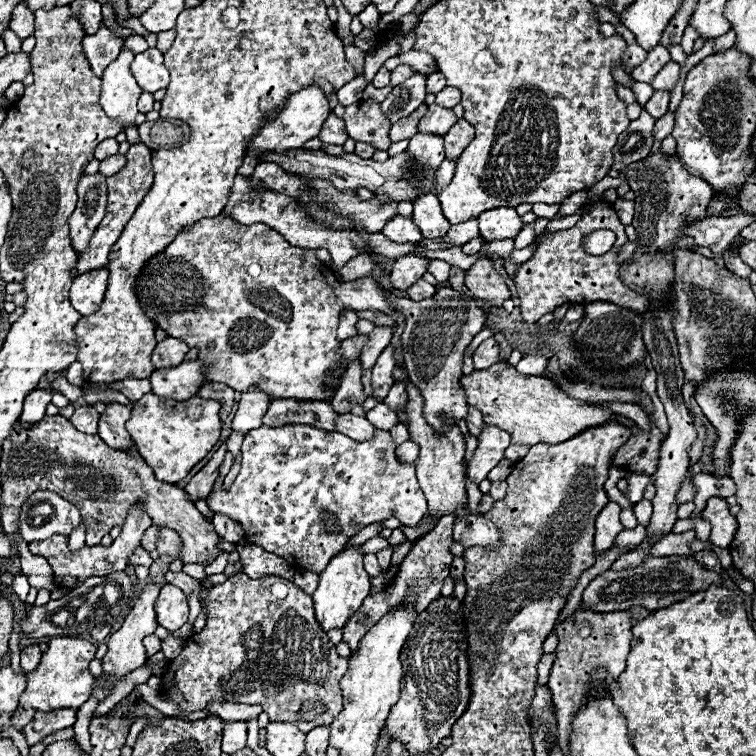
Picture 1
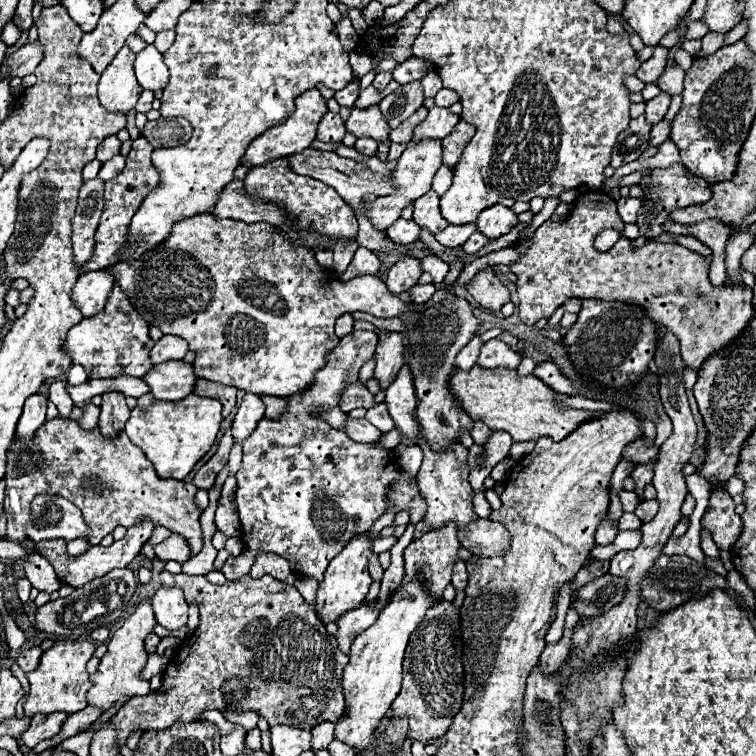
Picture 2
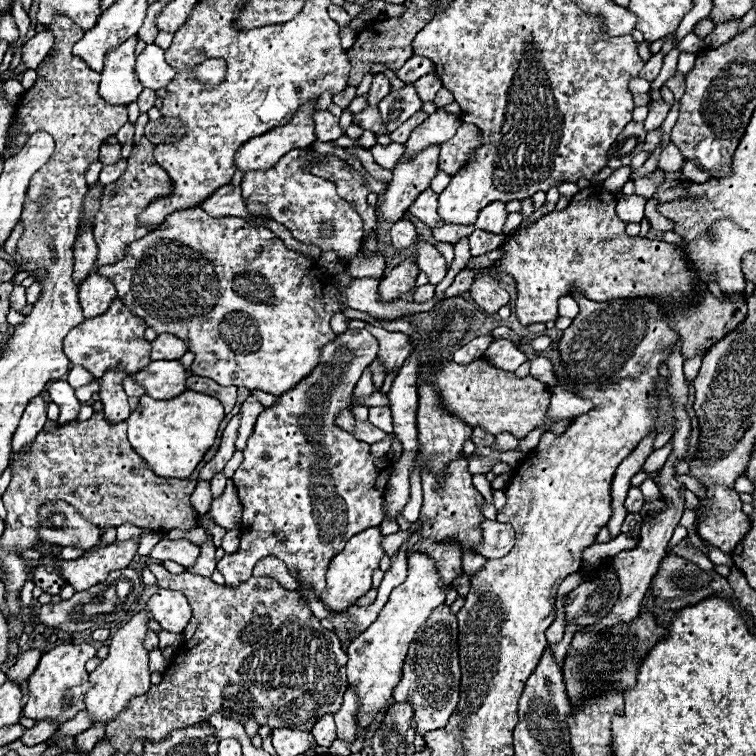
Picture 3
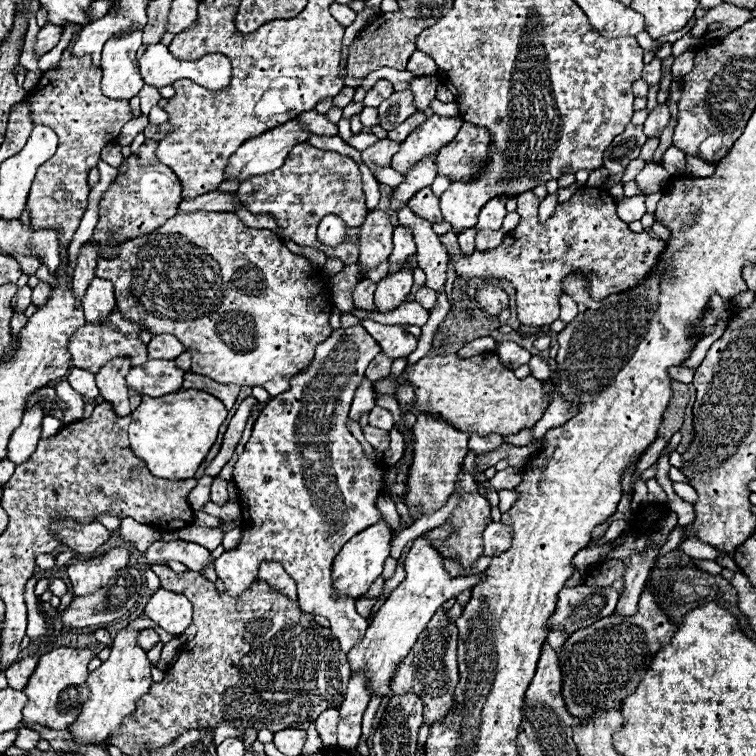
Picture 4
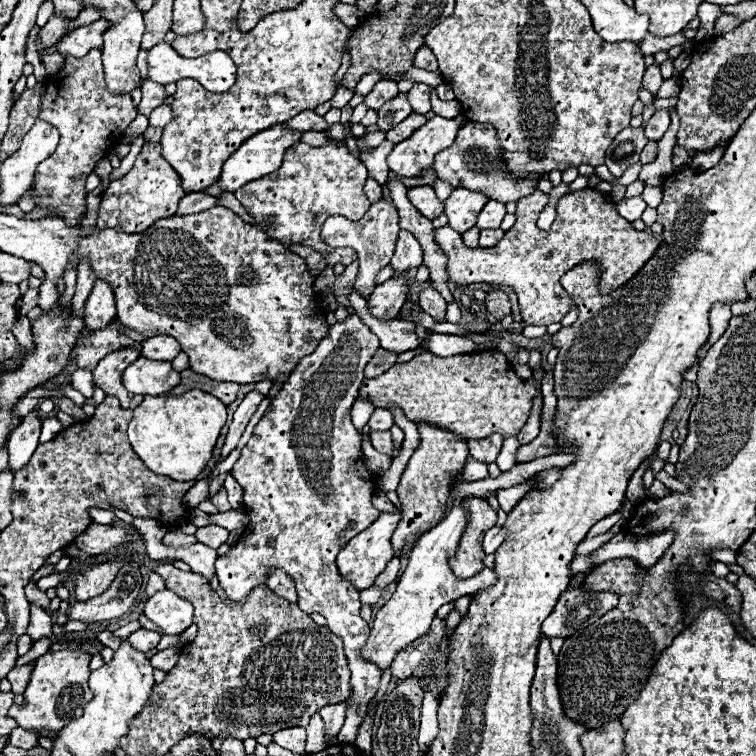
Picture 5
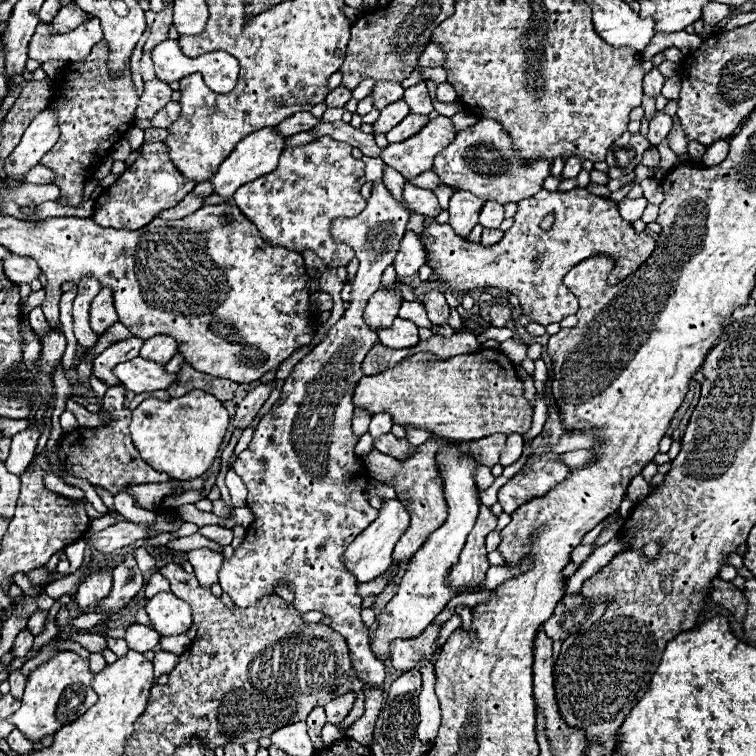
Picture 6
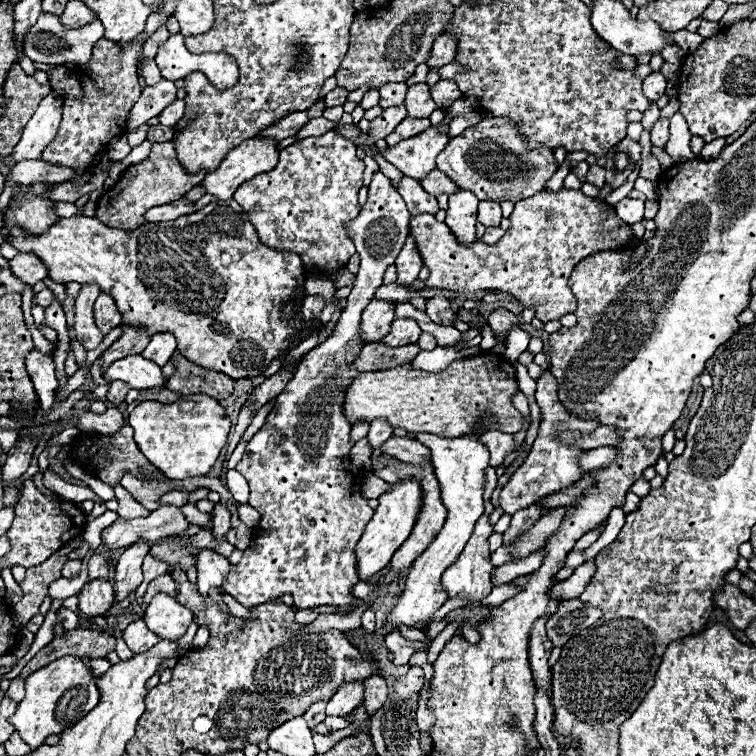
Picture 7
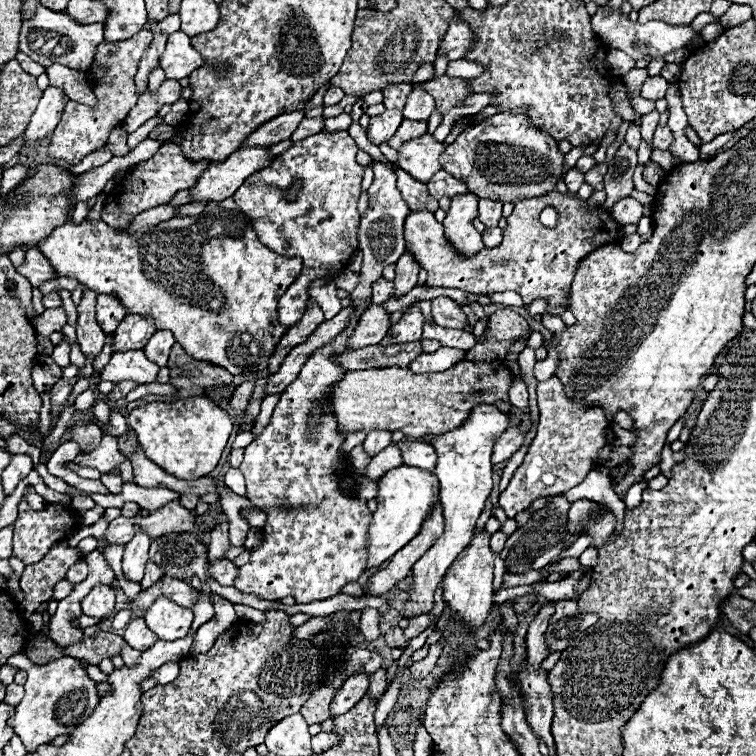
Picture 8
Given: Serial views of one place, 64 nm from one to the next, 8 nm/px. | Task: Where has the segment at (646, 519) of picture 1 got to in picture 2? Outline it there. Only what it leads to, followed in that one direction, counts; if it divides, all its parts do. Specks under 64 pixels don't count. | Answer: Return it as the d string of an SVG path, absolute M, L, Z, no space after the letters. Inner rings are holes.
M655 499L642 500L638 508L636 508L635 514L643 523L651 521L655 516Z

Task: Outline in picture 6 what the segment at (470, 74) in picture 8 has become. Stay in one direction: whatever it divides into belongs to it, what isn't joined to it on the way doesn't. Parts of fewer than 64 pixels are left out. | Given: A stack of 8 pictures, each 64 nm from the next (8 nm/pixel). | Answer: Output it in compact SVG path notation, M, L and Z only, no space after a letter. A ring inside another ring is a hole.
M422 68L422 78L424 80L434 80L436 84L440 84L448 78L448 70L446 68Z

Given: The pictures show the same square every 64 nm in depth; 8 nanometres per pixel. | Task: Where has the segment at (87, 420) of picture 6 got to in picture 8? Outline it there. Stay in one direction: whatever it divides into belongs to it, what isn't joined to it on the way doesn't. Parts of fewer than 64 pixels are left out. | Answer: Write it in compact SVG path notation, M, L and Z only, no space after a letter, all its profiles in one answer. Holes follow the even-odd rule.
M112 412L112 416L110 416L110 432L114 436L118 436L118 438L130 434L130 426L126 424L126 418L120 412Z

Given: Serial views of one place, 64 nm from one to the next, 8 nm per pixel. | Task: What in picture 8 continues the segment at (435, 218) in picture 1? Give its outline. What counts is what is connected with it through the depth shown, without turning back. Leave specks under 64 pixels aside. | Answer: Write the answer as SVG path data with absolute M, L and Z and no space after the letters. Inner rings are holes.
M396 168L398 174L398 190L402 192L402 198L406 200L406 204L410 206L412 212L436 212L438 210L438 200L434 200L428 194L428 186L414 180L408 172L404 172L402 168Z

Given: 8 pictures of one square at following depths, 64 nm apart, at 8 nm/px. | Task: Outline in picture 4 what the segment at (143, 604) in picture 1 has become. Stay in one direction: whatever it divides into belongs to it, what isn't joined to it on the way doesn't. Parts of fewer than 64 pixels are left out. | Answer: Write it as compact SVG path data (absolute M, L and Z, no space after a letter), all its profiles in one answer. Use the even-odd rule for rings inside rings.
M120 630L114 638L114 646L110 652L110 658L102 662L100 668L90 672L86 684L90 688L90 698L84 702L84 710L72 726L68 726L68 732L74 740L76 746L86 748L86 746L108 746L110 734L120 730L122 718L130 716L136 710L136 702L140 696L148 694L152 686L152 664L146 658L146 652L136 646L136 634L134 630Z

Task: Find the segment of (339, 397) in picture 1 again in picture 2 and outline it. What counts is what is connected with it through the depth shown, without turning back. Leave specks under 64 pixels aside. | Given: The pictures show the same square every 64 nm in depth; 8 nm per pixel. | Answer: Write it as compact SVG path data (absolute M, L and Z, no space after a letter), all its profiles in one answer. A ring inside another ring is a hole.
M354 382L352 386L348 386L348 390L344 390L344 398L340 402L340 408L344 412L350 412L360 406L372 408L372 406L376 406L376 402L374 402L374 394L370 394L364 386L360 386L360 382Z

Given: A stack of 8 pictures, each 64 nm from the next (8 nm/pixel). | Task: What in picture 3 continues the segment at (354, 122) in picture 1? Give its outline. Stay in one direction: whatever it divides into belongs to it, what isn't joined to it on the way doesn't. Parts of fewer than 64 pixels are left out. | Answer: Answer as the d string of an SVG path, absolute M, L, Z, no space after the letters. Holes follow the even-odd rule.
M366 106L362 112L354 114L354 124L360 124L364 130L372 130L374 134L386 132L384 122L382 122L380 112L376 110L376 106Z

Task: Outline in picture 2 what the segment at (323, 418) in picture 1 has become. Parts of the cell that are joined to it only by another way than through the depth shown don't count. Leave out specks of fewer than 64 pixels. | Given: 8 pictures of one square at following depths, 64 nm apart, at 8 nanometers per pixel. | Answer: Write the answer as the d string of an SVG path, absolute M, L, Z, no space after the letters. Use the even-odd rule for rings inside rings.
M262 394L260 398L262 398L262 402L266 404L266 414L268 414L268 418L280 418L280 410L284 410L284 398L266 396L266 394ZM336 408L336 410L326 410L326 412L322 412L320 418L328 418L328 422L332 422L334 428L344 430L344 424L346 424L346 420L348 420L348 414L342 412L340 408Z

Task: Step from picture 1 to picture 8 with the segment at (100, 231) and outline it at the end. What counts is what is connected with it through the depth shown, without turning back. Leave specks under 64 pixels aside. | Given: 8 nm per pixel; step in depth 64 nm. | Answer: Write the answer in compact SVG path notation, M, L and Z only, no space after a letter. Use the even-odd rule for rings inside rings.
M166 142L150 160L142 162L136 168L130 168L126 172L124 180L120 184L116 184L116 188L106 196L102 220L112 228L128 226L128 222L132 222L132 218L136 214L140 214L140 212L144 212L148 208L160 206L160 204L168 204L176 192L188 190L188 186L192 186L192 182L196 182L196 178L200 178L200 174L208 166L210 166L208 160L192 162L192 160L184 158L178 144Z

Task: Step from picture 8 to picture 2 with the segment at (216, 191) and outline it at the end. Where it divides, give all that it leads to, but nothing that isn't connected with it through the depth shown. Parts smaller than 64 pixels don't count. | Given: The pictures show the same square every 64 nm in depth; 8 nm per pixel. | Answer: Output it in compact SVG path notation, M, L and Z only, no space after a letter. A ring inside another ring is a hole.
M308 90L308 94L302 94L300 98L296 98L296 110L292 112L292 116L284 124L268 128L268 132L264 132L262 136L254 138L248 144L248 148L246 148L246 152L244 152L240 162L242 164L250 164L254 168L254 166L270 164L276 158L284 158L284 156L290 156L290 154L306 150L316 140L316 126L318 126L320 118L326 112L328 112L328 108L326 108L326 102L322 100L320 92L318 90Z

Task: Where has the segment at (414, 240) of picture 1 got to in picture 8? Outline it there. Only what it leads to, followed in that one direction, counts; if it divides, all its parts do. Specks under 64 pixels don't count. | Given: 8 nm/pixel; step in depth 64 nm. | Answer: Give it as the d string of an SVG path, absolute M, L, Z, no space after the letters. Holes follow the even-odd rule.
M410 252L402 254L396 262L396 278L394 278L394 298L402 298L404 294L408 294L416 282L418 282L418 272L420 266L418 262L412 258Z

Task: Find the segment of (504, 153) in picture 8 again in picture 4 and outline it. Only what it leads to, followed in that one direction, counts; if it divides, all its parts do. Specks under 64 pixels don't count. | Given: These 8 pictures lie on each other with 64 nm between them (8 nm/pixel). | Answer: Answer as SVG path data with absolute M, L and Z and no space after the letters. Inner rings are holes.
M464 122L456 138L436 156L438 174L452 182L470 182L484 170L490 142L492 138L486 128Z

